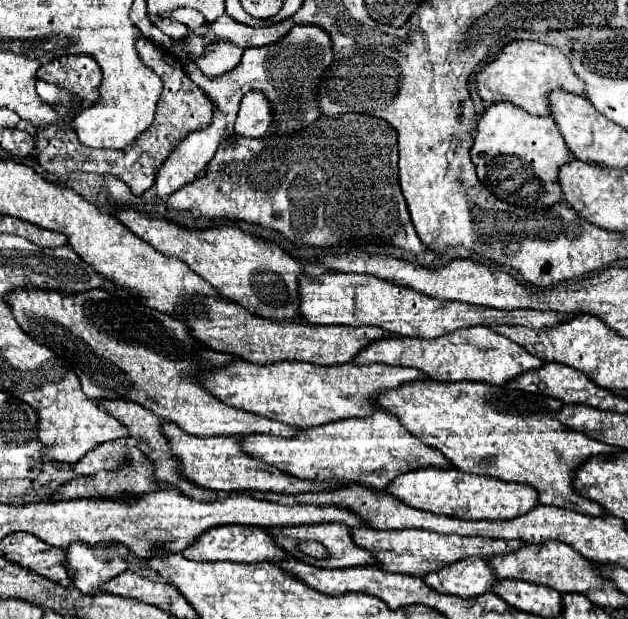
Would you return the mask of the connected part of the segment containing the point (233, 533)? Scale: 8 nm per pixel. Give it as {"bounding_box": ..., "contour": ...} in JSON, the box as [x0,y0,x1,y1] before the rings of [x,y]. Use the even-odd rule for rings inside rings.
{"bounding_box":[183,527,289,563],"contour":[[[215,527],[213,531],[201,535],[193,547],[183,551],[193,561],[235,561],[235,563],[259,563],[259,561],[285,561],[289,555],[273,543],[271,533],[265,527]]]}

